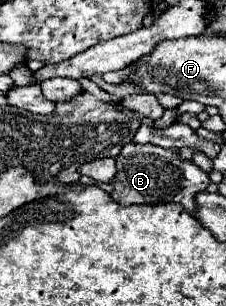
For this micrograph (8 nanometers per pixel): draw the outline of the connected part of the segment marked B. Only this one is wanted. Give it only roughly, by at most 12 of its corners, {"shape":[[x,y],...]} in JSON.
{"shape":[[129,143],[113,201],[195,211],[209,175],[175,149]]}

